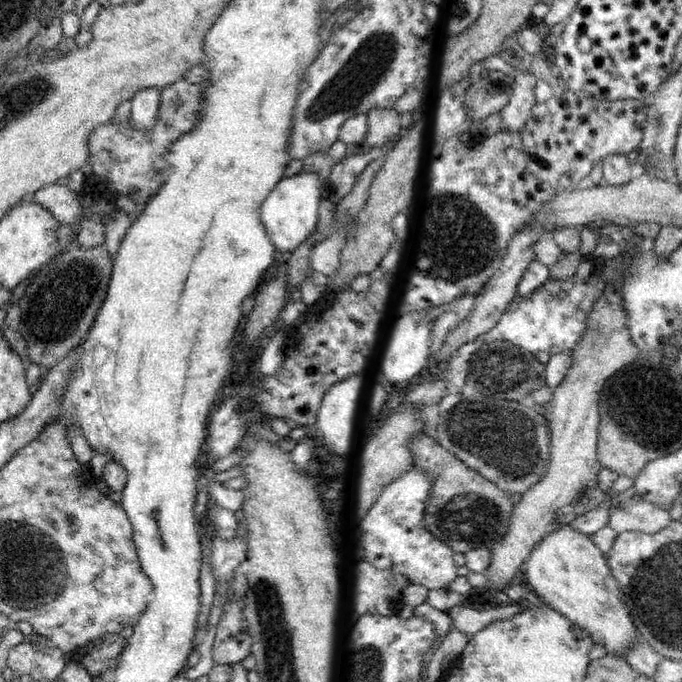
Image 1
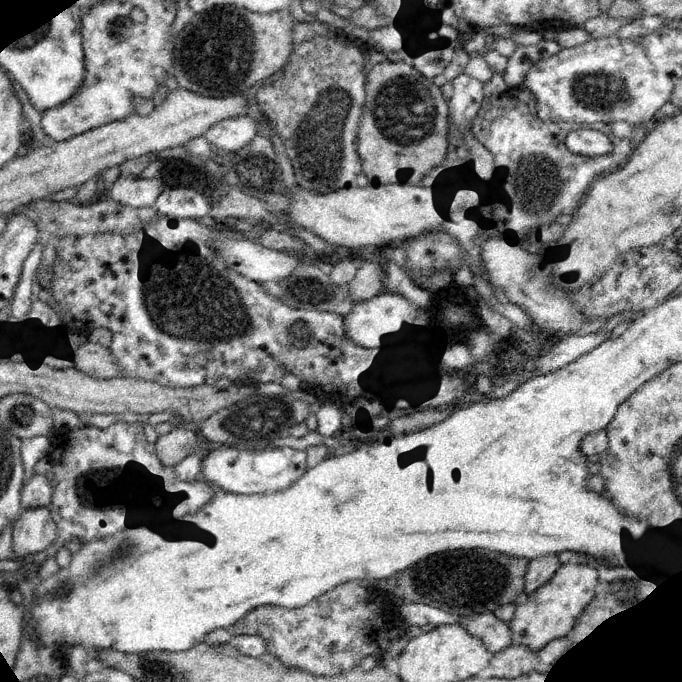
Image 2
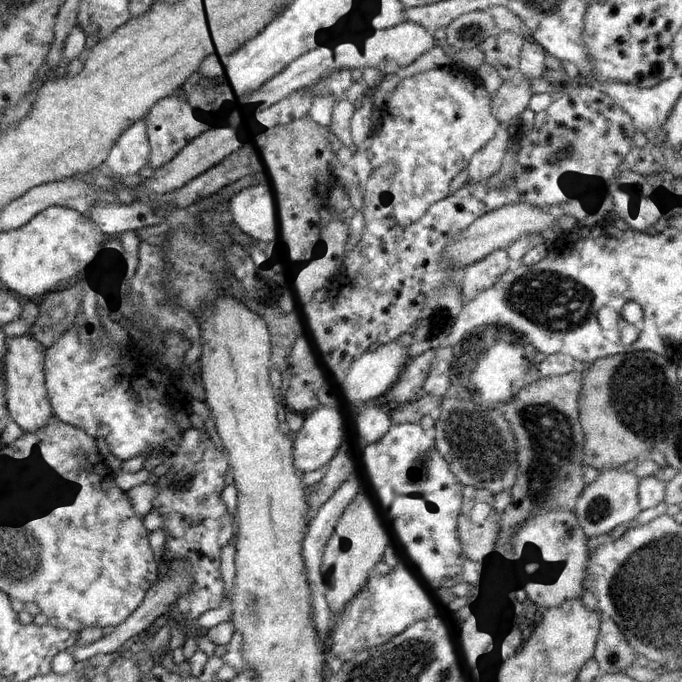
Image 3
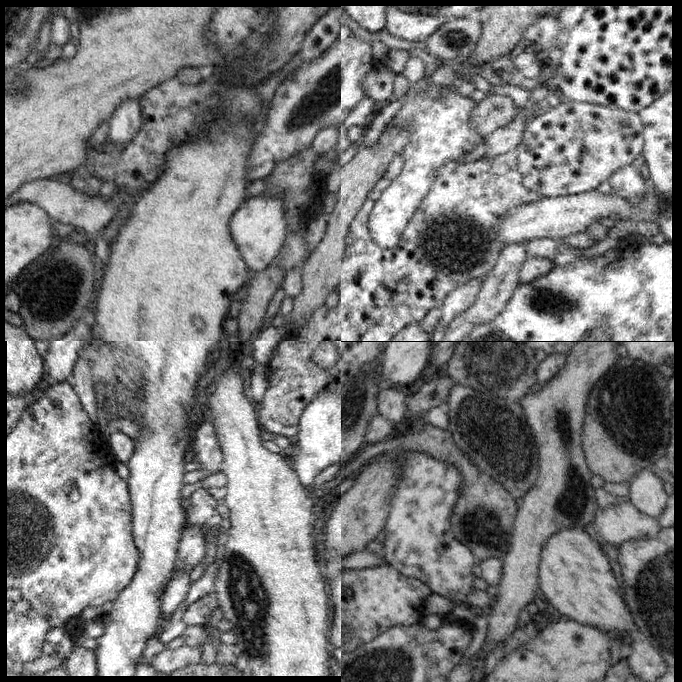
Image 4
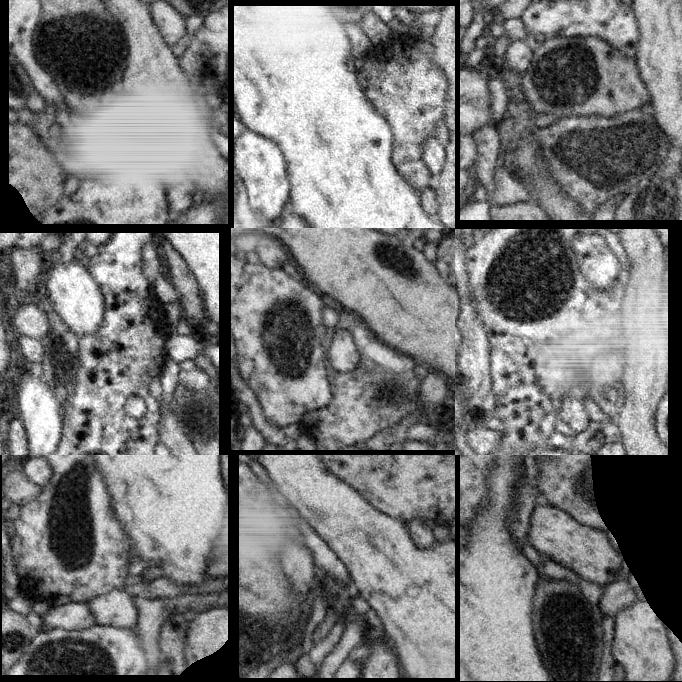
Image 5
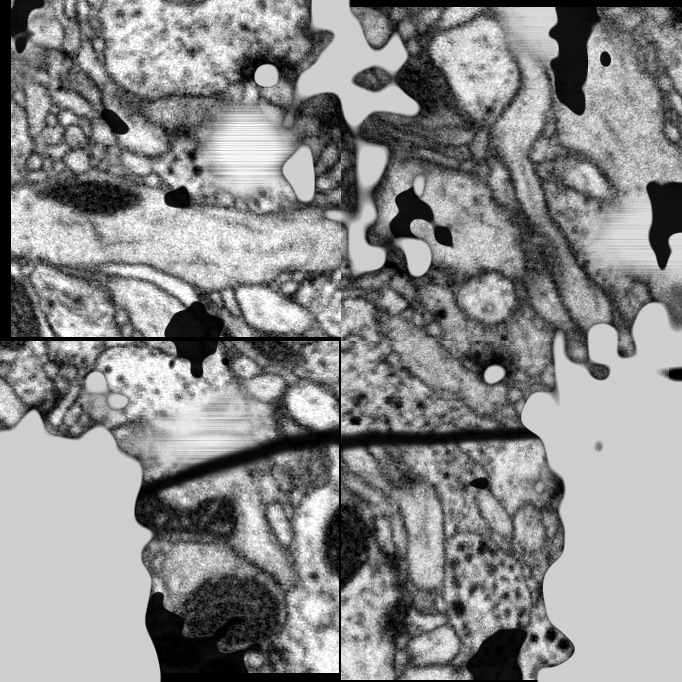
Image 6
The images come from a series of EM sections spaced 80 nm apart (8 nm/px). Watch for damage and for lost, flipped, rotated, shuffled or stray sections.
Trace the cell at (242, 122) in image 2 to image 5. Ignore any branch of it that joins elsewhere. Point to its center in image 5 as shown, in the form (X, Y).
(170, 24)

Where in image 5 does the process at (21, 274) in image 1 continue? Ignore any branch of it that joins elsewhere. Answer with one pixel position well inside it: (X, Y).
(637, 646)

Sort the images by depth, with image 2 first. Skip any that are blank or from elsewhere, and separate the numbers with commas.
2, 5, 1, 4, 6, 3

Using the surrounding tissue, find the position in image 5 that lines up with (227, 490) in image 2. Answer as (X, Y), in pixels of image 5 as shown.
(284, 210)

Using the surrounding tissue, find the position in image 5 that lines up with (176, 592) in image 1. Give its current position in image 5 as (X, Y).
(306, 487)

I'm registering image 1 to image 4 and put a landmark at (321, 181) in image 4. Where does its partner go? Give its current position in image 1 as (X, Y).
(351, 165)

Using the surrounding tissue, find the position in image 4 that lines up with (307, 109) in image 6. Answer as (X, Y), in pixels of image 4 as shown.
(127, 408)

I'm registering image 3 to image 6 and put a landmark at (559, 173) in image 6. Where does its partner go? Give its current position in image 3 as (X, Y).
(135, 160)

